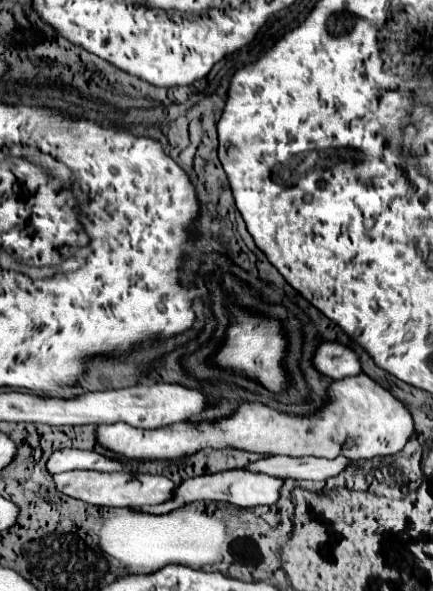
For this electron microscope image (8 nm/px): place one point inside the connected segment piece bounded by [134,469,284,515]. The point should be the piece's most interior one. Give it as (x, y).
(240, 488)

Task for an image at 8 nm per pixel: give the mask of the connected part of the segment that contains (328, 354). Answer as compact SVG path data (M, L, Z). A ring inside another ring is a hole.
M336 341L320 343L312 357L312 365L316 371L320 371L322 375L326 375L334 381L360 373L358 355L350 347L340 345Z

